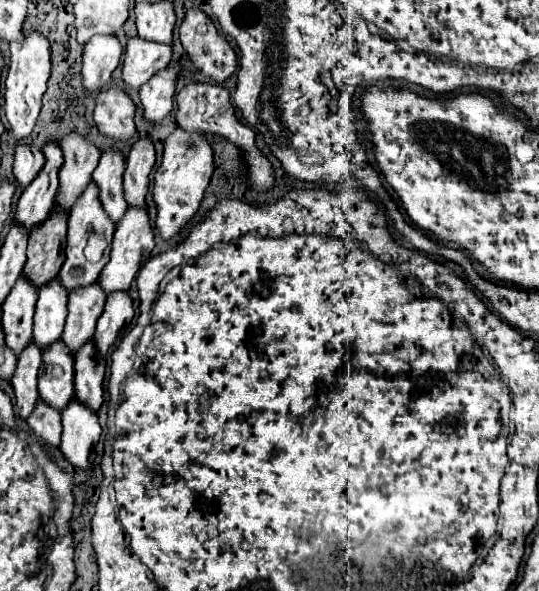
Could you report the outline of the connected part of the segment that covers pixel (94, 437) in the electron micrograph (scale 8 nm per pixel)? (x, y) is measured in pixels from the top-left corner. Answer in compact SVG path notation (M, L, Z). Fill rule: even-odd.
M76 399L62 411L62 445L60 451L72 467L92 473L94 469L94 447L100 441L102 429L98 417L80 405Z

